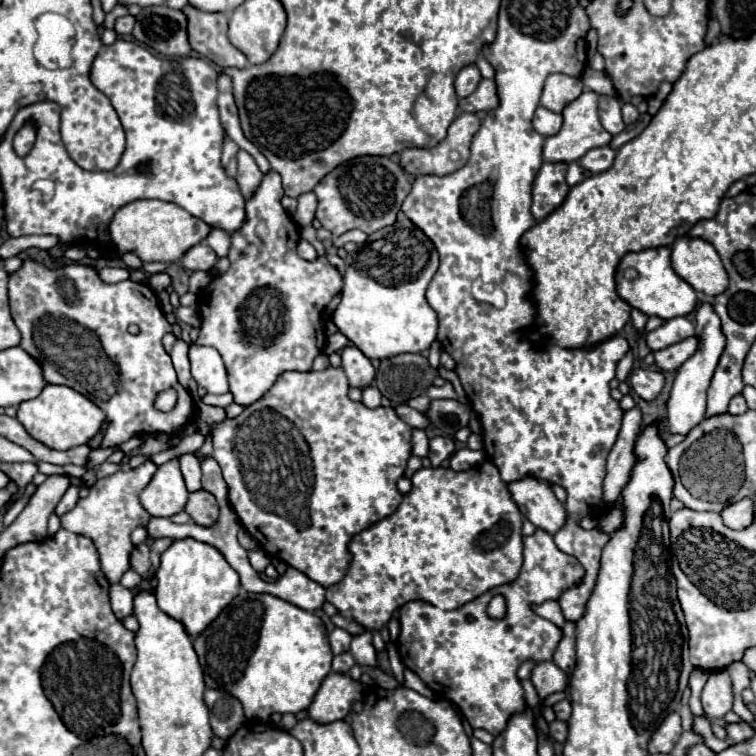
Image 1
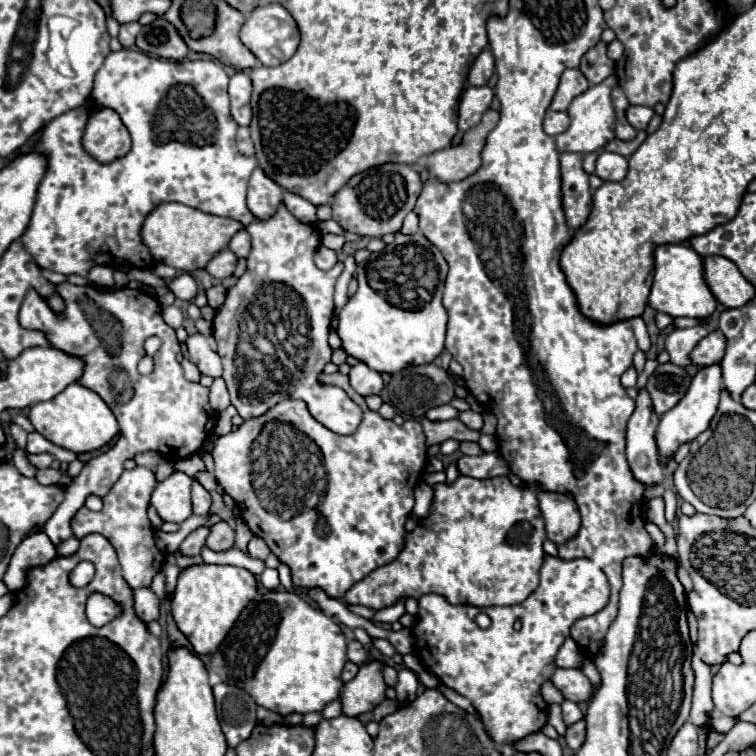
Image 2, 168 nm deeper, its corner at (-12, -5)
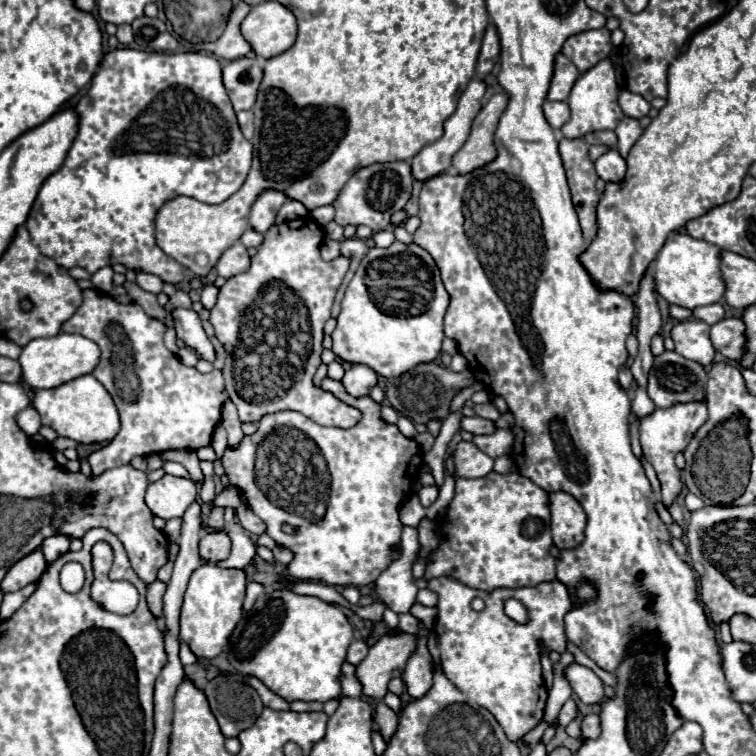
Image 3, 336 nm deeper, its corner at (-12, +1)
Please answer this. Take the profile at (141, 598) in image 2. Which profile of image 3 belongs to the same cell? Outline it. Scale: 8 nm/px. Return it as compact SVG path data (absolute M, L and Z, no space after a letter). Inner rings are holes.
M154 581L148 585L148 593L146 593L146 601L148 601L148 609L152 611L154 617L162 617L162 595L164 595L166 585L162 581Z

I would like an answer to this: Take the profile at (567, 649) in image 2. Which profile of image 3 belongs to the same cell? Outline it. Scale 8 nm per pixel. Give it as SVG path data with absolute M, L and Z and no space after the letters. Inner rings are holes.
M564 651L560 655L560 661L554 665L554 687L548 691L548 703L546 703L546 711L544 711L544 721L548 721L548 727L542 735L544 745L548 745L550 739L554 737L556 727L558 727L558 713L572 695L568 681L564 681L564 675L560 673L560 669L564 669L564 665L570 665L570 663L574 663L574 655L570 651Z

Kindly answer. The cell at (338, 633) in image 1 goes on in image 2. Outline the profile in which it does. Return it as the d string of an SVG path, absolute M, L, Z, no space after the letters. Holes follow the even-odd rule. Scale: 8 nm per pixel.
M350 641L350 643L348 643L348 659L350 659L352 663L360 665L360 663L364 663L364 661L368 659L368 651L364 649L362 643L358 643L358 641Z

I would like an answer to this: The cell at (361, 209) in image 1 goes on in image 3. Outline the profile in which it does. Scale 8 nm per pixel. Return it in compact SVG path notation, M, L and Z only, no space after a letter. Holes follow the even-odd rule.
M392 161L392 163L374 163L362 167L352 175L352 179L344 185L340 195L334 201L338 225L368 225L372 231L384 231L390 225L390 219L396 211L402 211L404 205L412 197L412 167L406 161Z

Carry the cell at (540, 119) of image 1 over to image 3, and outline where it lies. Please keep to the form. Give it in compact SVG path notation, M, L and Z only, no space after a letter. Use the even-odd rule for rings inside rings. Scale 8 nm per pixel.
M546 101L544 115L552 129L560 129L570 119L570 109L566 101Z

